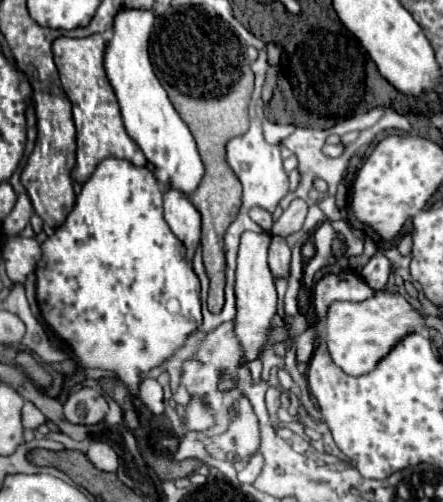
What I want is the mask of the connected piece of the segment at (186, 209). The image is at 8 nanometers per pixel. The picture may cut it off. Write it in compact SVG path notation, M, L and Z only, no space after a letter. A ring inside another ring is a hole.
M168 188L164 190L164 218L170 230L188 246L188 260L192 260L200 240L200 212L184 192Z

